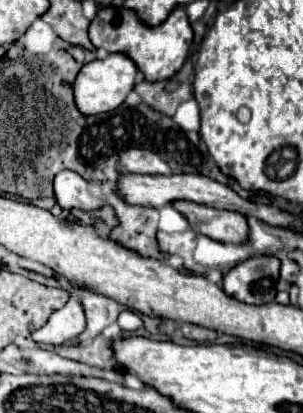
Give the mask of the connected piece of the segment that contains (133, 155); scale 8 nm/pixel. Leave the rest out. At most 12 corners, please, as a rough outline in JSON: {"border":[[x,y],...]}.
{"border":[[150,150],[120,154],[120,162],[134,174],[172,174],[172,168]]}

